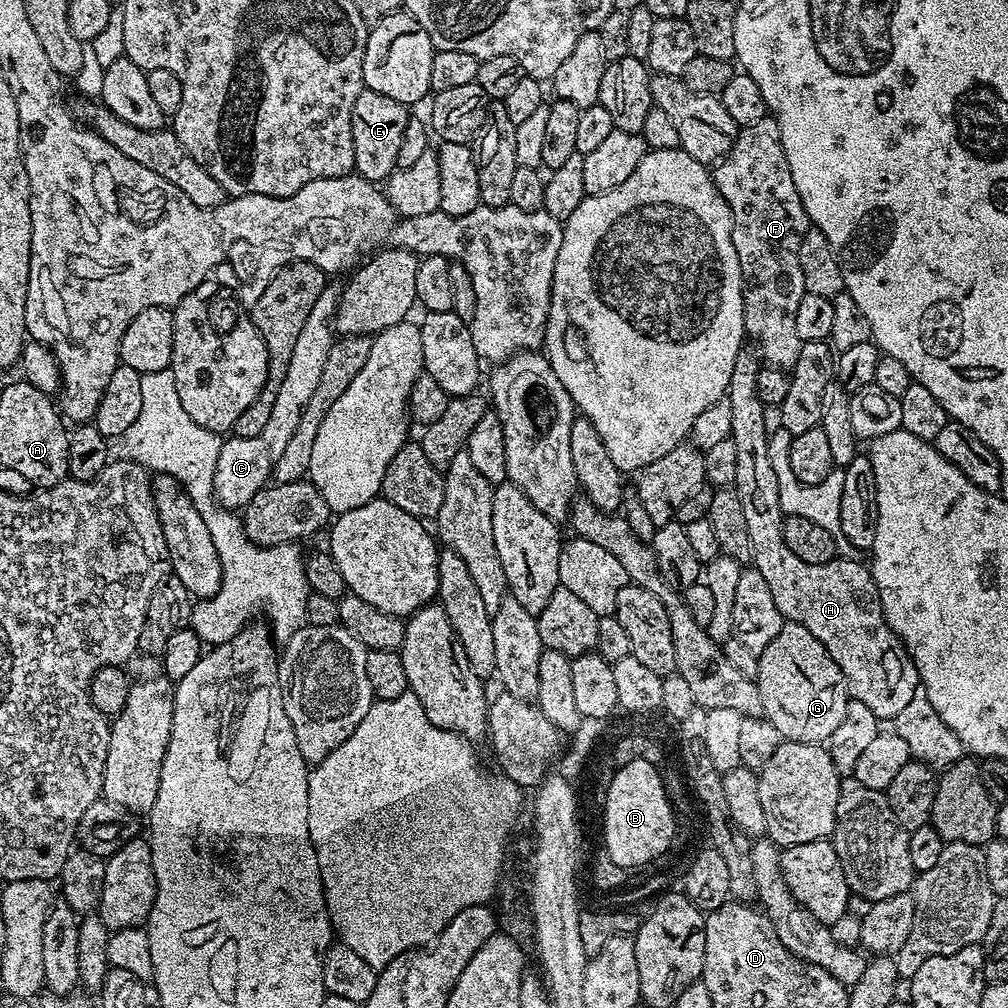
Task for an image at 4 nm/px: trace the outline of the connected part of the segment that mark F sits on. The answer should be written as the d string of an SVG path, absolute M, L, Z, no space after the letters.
M769 114L758 122L743 125L737 131L732 148L716 161L711 174L718 194L722 194L723 204L732 215L732 241L744 283L744 335L756 343L755 351L767 367L769 364L769 369L791 370L794 362L798 362L798 350L802 343L794 317L798 314L798 302L802 302L805 293L802 270L798 266L798 246L802 246L802 238L808 232L810 221L802 206L802 198L798 198L798 186L794 186L792 171L782 150L778 122L774 117Z

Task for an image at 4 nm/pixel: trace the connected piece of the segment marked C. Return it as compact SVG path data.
M325 283L322 294L318 294L318 302L314 302L314 310L310 310L310 318L306 318L306 326L302 326L298 334L298 342L294 344L294 354L290 356L290 366L286 370L286 378L282 378L282 386L278 386L278 398L274 398L274 410L270 410L270 418L266 426L254 438L242 438L233 435L232 440L225 439L220 446L218 462L214 466L213 497L219 507L225 510L243 510L272 480L272 471L286 451L290 438L294 438L294 430L298 430L298 422L302 422L302 414L314 395L319 380L322 378L322 366L326 366L326 358L334 343L334 317L340 308L341 285Z

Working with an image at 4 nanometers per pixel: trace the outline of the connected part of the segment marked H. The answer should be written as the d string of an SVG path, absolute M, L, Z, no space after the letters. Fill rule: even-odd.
M749 510L746 514L746 527L752 547L751 563L758 574L766 578L766 586L770 586L770 595L774 597L774 606L778 606L785 621L804 626L828 651L830 658L838 662L851 699L863 702L867 708L874 710L880 720L895 720L921 687L920 675L910 657L897 647L896 637L884 623L884 611L880 606L880 595L872 580L871 571L865 565L863 568L856 558L837 558L827 566L802 562L802 558L798 558L798 554L794 554L790 551L790 546L784 544L780 529L782 516L779 511L776 512Z

